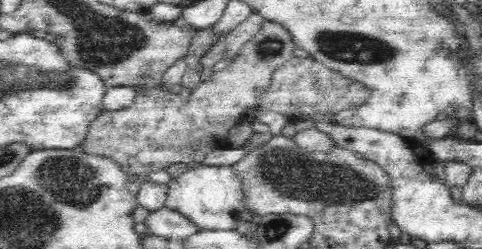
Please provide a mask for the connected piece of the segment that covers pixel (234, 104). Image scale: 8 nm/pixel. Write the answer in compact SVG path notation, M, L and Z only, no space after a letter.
M265 20L230 67L213 73L208 81L196 86L187 102L161 87L143 88L130 108L103 111L91 123L80 150L113 159L126 173L133 174L165 170L175 162L200 164L207 153L227 147L227 132L244 120L244 109L257 105L258 95L267 88L273 70L294 57L293 49L295 44L287 28Z

